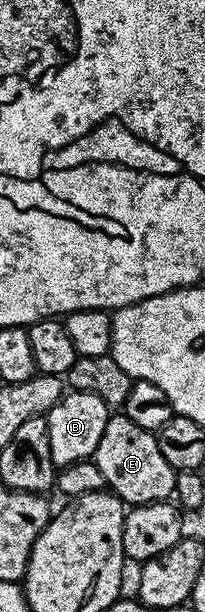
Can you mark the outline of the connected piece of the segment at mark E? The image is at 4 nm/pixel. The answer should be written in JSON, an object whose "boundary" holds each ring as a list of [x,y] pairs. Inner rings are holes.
{"boundary":[[[112,413],[101,444],[97,444],[93,461],[101,468],[110,493],[131,506],[144,506],[150,502],[165,502],[174,495],[176,470],[161,456],[158,437],[152,431],[141,428],[129,420],[126,413]]]}

